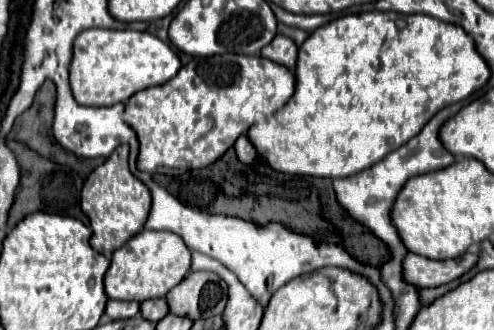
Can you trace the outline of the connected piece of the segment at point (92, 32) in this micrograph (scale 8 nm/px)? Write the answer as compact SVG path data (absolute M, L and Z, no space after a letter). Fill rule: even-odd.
M90 28L78 34L70 64L70 86L76 102L84 106L112 106L126 102L132 94L168 82L178 74L182 62L176 50L150 32Z

